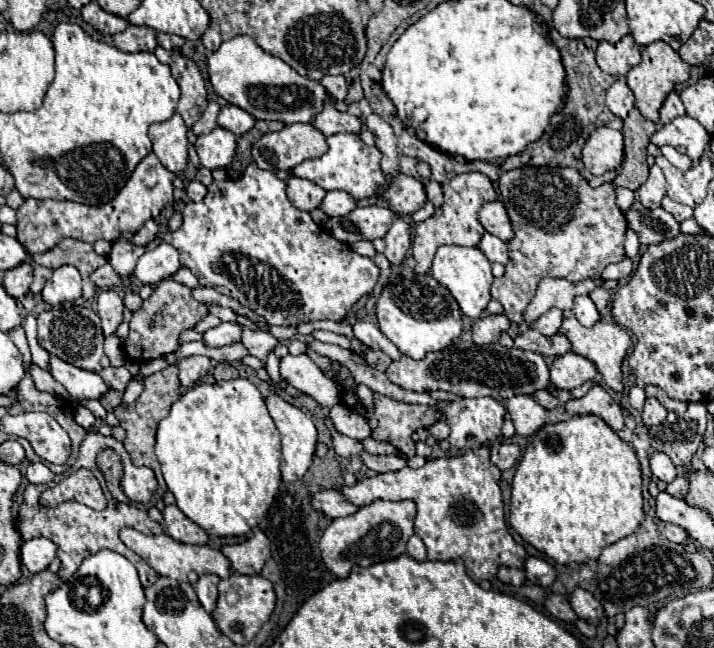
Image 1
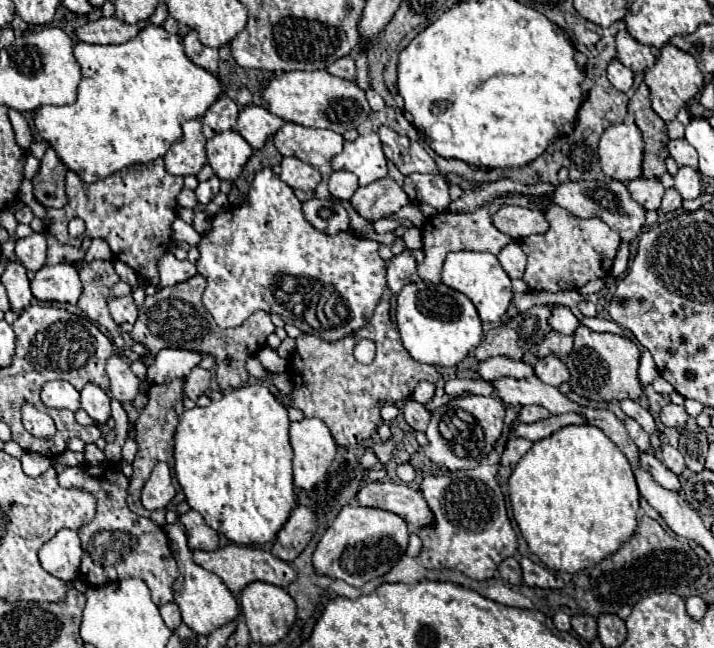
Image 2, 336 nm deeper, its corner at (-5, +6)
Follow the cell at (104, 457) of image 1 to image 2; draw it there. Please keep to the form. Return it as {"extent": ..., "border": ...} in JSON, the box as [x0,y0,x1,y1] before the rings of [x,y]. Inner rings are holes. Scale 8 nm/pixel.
{"extent":[127,379,183,527],"border":[[[173,379],[167,385],[157,385],[151,383],[149,391],[147,391],[149,403],[143,407],[143,411],[139,413],[139,419],[135,423],[135,431],[137,431],[137,445],[139,451],[135,455],[133,461],[133,477],[131,477],[131,485],[129,485],[129,495],[127,495],[127,505],[133,513],[149,517],[149,519],[157,519],[157,523],[161,523],[161,527],[165,525],[165,513],[163,511],[147,511],[141,505],[141,487],[145,485],[145,481],[149,479],[149,473],[153,471],[153,467],[159,461],[165,461],[169,465],[173,465],[173,433],[177,427],[177,415],[183,411],[183,381],[181,379]]]}

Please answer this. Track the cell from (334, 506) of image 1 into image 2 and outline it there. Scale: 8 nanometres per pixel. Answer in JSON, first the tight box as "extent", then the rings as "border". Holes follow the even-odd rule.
{"extent":[357,481,433,529],"border":[[[391,481],[365,483],[357,493],[357,503],[363,507],[379,507],[403,517],[411,529],[433,523],[433,513],[419,491]]]}

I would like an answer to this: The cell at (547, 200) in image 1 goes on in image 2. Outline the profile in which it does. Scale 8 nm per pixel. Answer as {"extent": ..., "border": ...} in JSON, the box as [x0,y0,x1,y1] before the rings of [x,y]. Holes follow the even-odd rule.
{"extent":[519,205,621,293],"border":[[[559,205],[547,207],[545,219],[549,221],[547,233],[529,235],[519,241],[523,253],[527,255],[527,269],[523,273],[523,281],[533,293],[581,289],[589,281],[609,275],[617,247],[621,243],[617,231],[609,229],[601,219],[581,219]]]}

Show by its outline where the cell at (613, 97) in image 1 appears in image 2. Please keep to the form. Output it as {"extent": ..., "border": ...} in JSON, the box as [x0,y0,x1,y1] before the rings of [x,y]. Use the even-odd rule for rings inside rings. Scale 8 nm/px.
{"extent":[607,59,633,91],"border":[[[613,59],[607,67],[607,79],[609,83],[617,89],[617,91],[629,91],[633,85],[633,71],[627,69],[625,65],[621,65],[617,59]]]}

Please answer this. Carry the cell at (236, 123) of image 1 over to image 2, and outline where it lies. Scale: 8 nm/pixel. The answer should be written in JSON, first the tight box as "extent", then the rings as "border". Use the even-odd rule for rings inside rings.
{"extent":[235,105,285,149],"border":[[[249,105],[239,111],[239,119],[237,119],[235,129],[253,149],[261,149],[267,135],[275,133],[283,125],[285,125],[285,121],[281,117],[269,113],[265,107]]]}

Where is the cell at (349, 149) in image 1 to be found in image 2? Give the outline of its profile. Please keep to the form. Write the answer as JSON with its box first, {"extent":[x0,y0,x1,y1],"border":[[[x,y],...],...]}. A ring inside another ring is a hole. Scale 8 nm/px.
{"extent":[331,133,387,187],"border":[[[361,133],[355,141],[345,141],[343,151],[331,159],[331,167],[355,173],[361,187],[387,177],[387,159],[377,133]]]}

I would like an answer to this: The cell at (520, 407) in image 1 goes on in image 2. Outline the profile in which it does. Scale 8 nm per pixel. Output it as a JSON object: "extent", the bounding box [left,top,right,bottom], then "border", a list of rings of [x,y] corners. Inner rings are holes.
{"extent":[519,405,551,423],"border":[[[529,405],[529,407],[521,407],[521,411],[519,411],[519,421],[521,421],[521,423],[535,423],[535,421],[547,419],[549,415],[551,415],[551,413],[549,413],[545,407]]]}

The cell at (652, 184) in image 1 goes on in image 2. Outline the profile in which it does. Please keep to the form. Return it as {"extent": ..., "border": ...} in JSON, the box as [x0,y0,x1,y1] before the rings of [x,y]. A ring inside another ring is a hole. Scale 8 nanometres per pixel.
{"extent":[627,177,665,211],"border":[[[639,177],[639,179],[633,179],[629,185],[627,185],[631,197],[641,205],[645,207],[645,211],[653,211],[653,209],[659,209],[661,207],[661,199],[665,195],[665,187],[659,179],[645,179],[645,177]]]}

